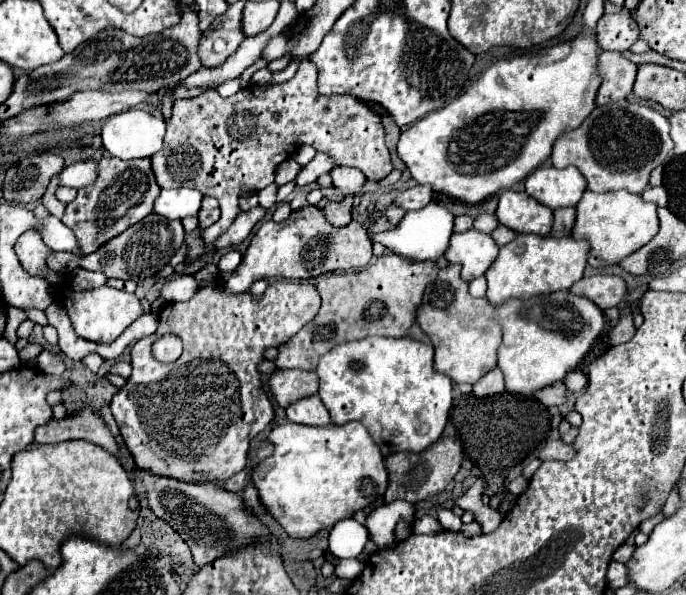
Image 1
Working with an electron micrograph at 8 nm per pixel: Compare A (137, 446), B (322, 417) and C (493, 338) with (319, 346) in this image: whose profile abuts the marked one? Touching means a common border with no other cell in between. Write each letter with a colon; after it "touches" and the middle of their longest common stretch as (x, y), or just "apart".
A: touches (309, 321)
B: apart
C: touches (423, 293)

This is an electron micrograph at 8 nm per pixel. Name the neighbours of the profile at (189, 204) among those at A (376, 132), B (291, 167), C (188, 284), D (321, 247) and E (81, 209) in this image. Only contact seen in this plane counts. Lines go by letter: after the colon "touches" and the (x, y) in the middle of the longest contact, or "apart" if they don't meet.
A: touches (185, 186)
B: apart
C: apart
D: apart
E: touches (154, 200)

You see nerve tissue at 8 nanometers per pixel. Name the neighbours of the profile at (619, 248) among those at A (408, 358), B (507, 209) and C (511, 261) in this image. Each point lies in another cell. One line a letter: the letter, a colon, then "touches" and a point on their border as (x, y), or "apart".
A: apart
B: apart
C: touches (588, 246)

